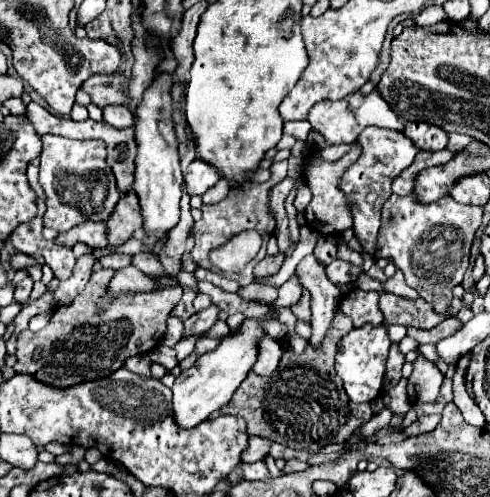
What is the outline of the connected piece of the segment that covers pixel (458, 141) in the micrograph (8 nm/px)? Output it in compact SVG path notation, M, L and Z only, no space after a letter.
M450 135L450 143L448 143L446 149L458 153L458 151L462 151L462 147L466 147L466 145L470 145L470 143L472 143L472 139L466 137L466 135Z

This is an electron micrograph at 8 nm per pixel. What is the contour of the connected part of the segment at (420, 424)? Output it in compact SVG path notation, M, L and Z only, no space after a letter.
M422 415L418 417L410 427L406 427L406 435L420 435L420 433L430 433L432 429L436 429L436 425L440 423L440 415Z

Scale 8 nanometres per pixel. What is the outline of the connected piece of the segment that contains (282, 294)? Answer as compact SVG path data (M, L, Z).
M292 275L280 289L278 289L278 299L272 303L272 307L290 307L294 305L302 295L302 285L298 283L298 277Z

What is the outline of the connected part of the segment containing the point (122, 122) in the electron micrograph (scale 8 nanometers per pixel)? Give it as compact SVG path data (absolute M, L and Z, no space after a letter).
M110 105L110 107L104 107L102 111L104 111L104 121L114 127L132 127L134 125L134 117L126 105Z

